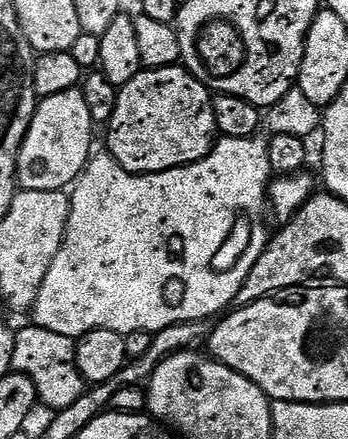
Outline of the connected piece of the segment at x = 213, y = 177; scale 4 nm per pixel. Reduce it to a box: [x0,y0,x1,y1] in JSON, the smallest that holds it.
[33,137,273,341]

